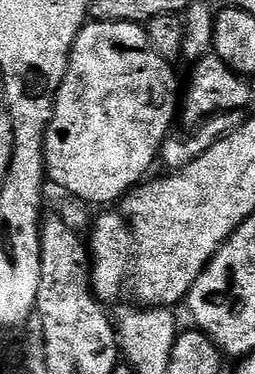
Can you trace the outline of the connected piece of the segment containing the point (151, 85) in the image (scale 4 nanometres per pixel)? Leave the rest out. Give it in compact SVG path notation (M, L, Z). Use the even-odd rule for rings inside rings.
M126 20L85 23L69 51L66 78L60 80L52 117L44 130L47 179L65 188L69 197L85 200L90 206L112 206L127 196L149 175L147 172L155 160L157 163L164 142L173 131L172 119L178 116L178 88L176 92L176 72L172 68L175 67L150 46L148 33L139 23Z

